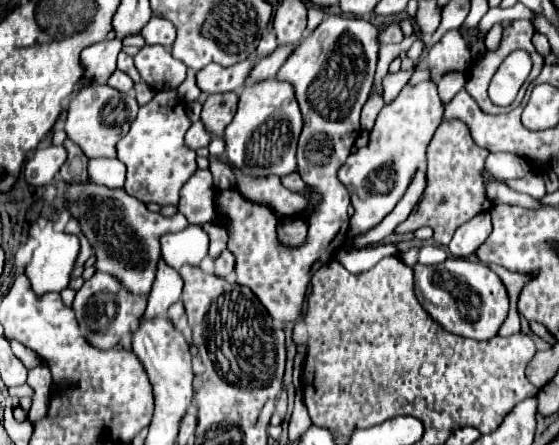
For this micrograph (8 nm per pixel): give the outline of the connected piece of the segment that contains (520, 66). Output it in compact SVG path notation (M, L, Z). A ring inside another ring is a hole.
M515 51L505 57L505 61L495 71L495 77L489 85L489 97L497 105L509 105L523 81L531 71L531 57L527 51Z

